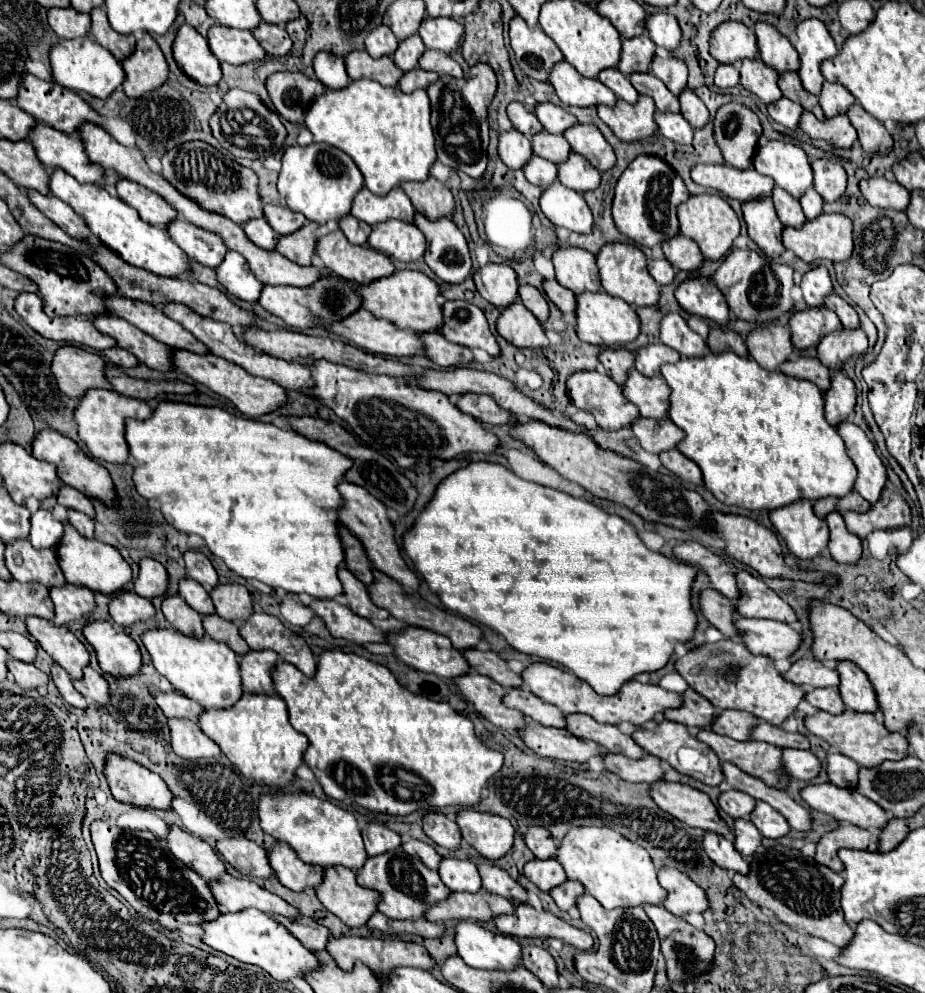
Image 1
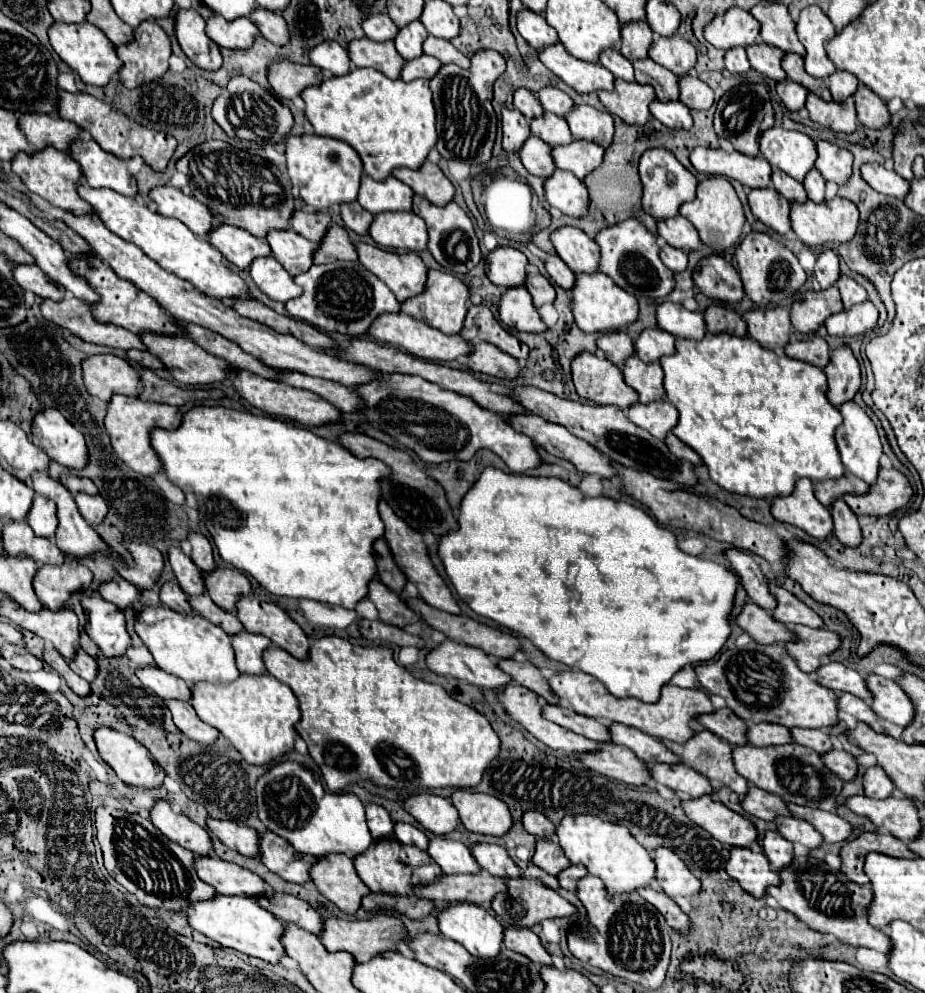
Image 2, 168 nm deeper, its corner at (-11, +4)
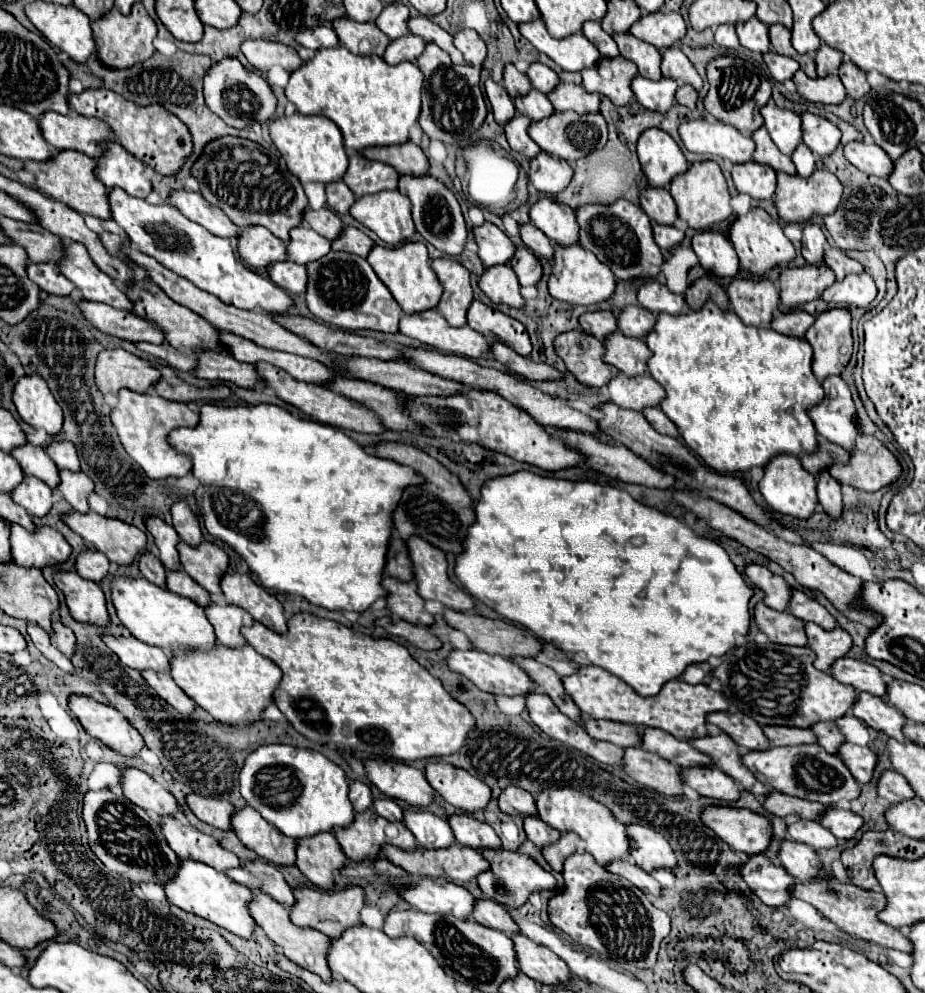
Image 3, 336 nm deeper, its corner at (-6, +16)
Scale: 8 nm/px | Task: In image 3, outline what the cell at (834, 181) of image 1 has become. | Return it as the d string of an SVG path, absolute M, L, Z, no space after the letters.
M802 112L800 116L802 116L802 130L804 130L804 144L818 158L830 156L838 148L842 132L822 116L810 112Z

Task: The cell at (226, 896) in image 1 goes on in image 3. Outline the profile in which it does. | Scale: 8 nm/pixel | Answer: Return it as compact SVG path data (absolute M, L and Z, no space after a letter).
M166 816L160 820L164 836L170 848L178 854L178 858L208 864L218 872L226 872L230 868L240 866L238 856L222 848L212 836L202 834L194 826L186 826L180 822L182 822L180 818L172 818L172 816Z

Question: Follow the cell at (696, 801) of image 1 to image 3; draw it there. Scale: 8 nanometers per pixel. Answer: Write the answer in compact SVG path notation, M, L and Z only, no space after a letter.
M706 806L700 812L702 822L712 828L726 844L738 852L762 852L772 838L766 816L734 806Z

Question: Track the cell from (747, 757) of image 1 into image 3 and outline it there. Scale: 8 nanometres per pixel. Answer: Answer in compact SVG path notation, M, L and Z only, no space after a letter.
M818 744L772 746L768 750L750 750L742 756L744 766L768 788L788 796L806 798L824 806L834 806L842 800L854 800L860 794L860 784L852 778L848 768L836 754L826 752Z

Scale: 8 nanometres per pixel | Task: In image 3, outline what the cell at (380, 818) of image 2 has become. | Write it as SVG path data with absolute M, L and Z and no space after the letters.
M352 782L350 784L350 800L354 806L354 812L364 812L368 808L372 808L372 792L364 782Z

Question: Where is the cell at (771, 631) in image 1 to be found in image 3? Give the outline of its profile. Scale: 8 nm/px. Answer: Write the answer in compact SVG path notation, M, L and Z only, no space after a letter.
M806 622L806 634L808 634L808 648L816 654L814 666L818 670L828 670L832 662L836 658L842 658L852 646L850 634L840 626L836 626L834 630L824 630L814 622Z

